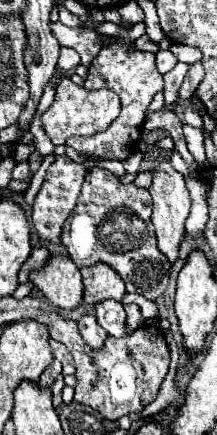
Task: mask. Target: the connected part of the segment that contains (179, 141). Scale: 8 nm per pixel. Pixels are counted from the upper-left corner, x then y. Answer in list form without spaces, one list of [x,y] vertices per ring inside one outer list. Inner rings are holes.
[[[165,105],[163,109],[151,113],[151,115],[147,117],[147,121],[145,121],[145,127],[147,127],[147,129],[155,129],[155,127],[165,129],[165,131],[173,137],[175,149],[181,153],[181,157],[183,157],[189,165],[193,163],[193,157],[191,157],[191,153],[187,151],[187,145],[185,145],[185,137],[183,137],[183,131],[181,131],[181,121],[179,121],[179,117],[175,115],[175,111],[169,109],[169,105]]]

